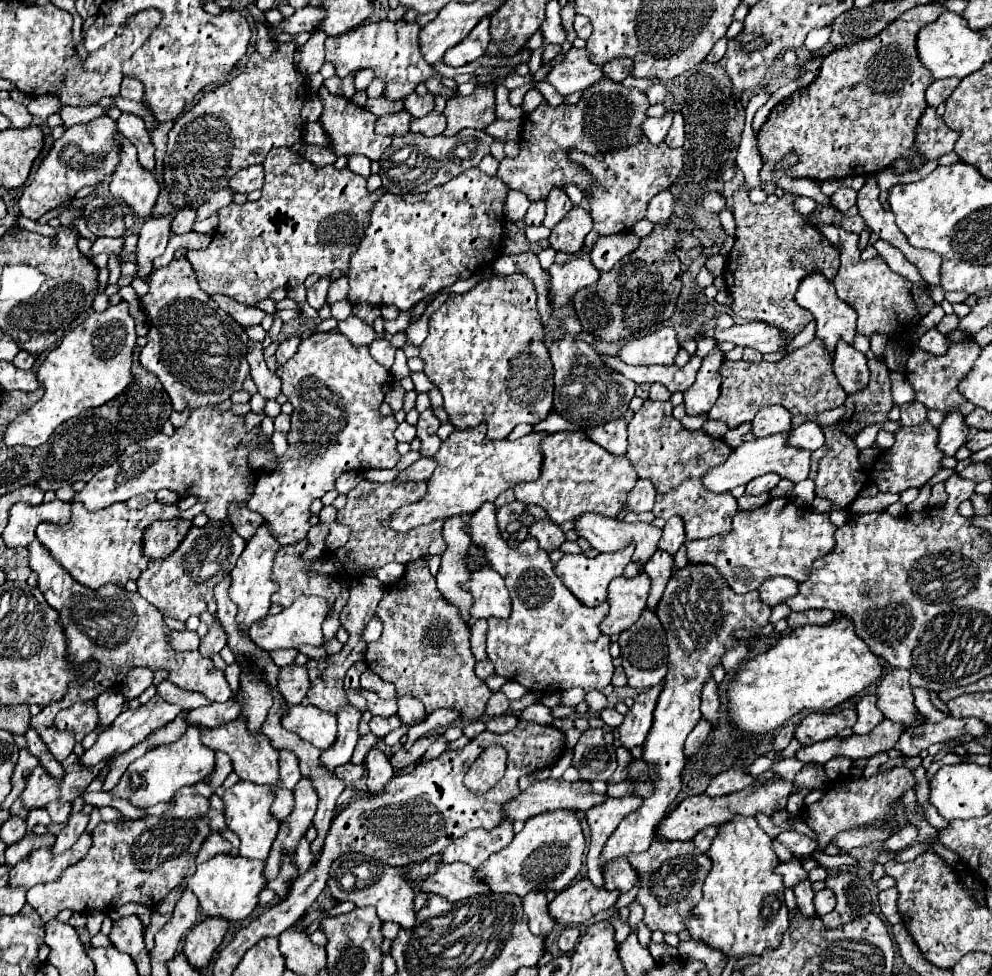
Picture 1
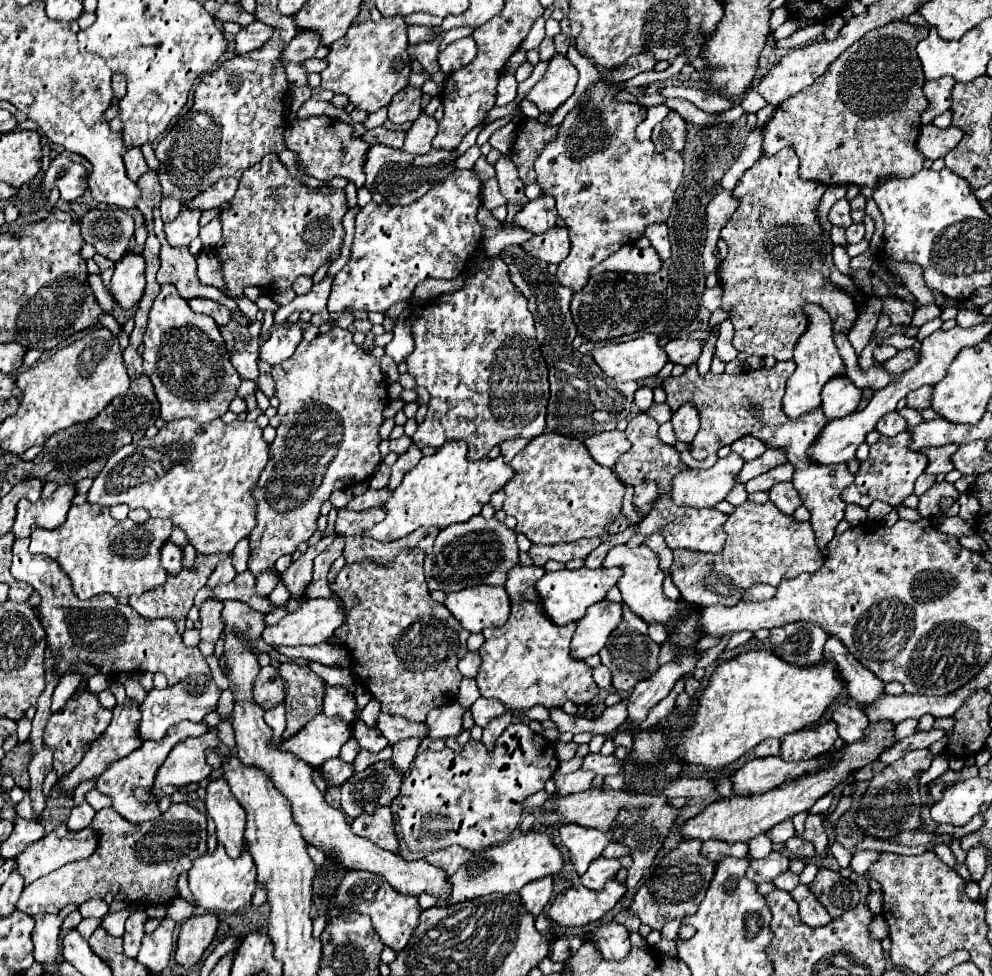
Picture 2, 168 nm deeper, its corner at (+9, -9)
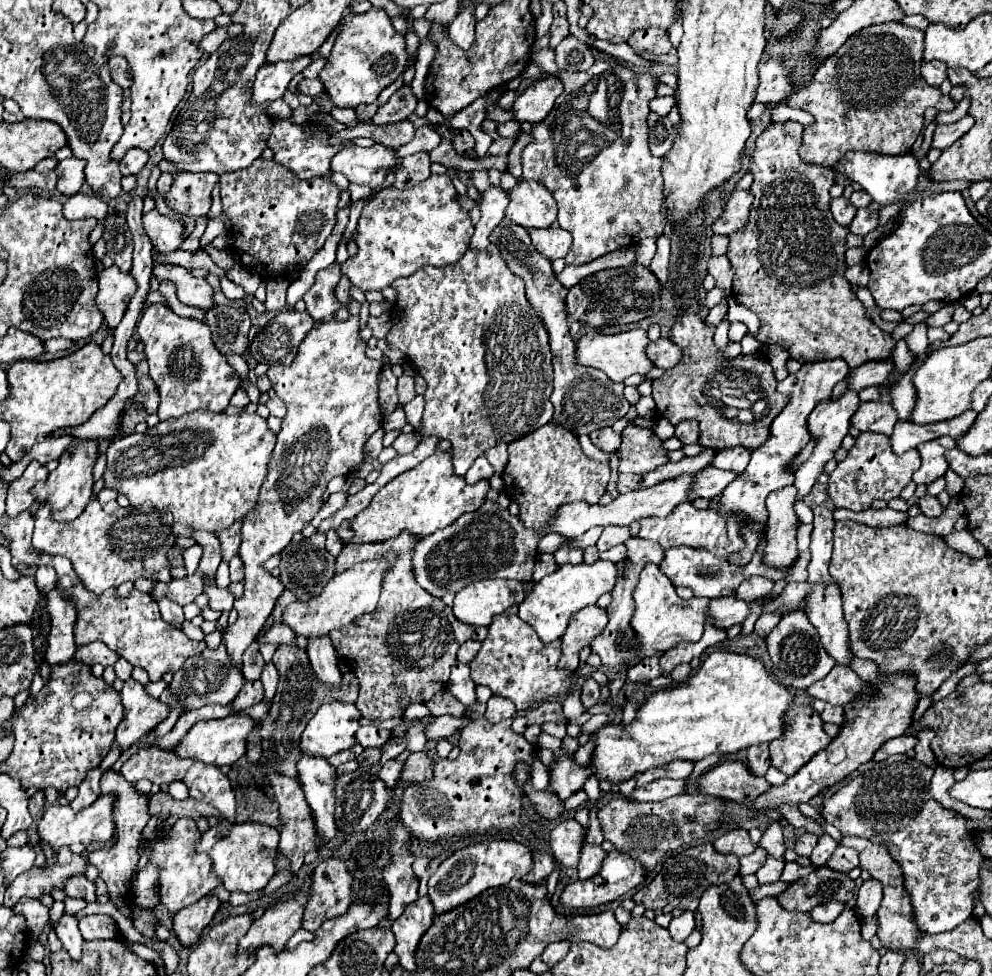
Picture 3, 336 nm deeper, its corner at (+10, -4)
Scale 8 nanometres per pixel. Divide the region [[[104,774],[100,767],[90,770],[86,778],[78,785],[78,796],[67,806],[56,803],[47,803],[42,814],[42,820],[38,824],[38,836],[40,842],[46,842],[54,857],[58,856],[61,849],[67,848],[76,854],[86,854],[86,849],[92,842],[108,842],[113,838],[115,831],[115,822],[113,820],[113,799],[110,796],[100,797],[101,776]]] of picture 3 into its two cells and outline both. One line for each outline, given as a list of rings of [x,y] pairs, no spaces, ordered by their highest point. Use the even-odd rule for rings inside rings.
[[[100,767],[93,768],[77,786],[79,789],[78,796],[69,804],[74,813],[85,810],[88,806],[93,806],[94,802],[97,802],[101,792],[99,782],[103,774],[104,772],[100,770]]]
[[[110,796],[98,797],[93,806],[88,806],[85,810],[77,813],[74,813],[70,805],[47,803],[37,828],[40,842],[46,842],[52,848],[54,857],[57,857],[63,848],[70,849],[76,854],[86,854],[86,849],[92,842],[108,842],[116,833],[112,802],[113,799]]]

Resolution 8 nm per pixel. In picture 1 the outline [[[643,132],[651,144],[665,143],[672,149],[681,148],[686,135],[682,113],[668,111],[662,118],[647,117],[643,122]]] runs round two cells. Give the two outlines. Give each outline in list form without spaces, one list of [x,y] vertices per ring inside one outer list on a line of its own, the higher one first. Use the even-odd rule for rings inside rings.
[[[668,111],[662,118],[647,117],[643,122],[643,132],[647,140],[654,145],[664,143],[668,131],[673,124],[673,111]]]
[[[673,111],[673,124],[664,139],[664,143],[672,149],[681,148],[685,142],[685,135],[686,131],[682,113]]]

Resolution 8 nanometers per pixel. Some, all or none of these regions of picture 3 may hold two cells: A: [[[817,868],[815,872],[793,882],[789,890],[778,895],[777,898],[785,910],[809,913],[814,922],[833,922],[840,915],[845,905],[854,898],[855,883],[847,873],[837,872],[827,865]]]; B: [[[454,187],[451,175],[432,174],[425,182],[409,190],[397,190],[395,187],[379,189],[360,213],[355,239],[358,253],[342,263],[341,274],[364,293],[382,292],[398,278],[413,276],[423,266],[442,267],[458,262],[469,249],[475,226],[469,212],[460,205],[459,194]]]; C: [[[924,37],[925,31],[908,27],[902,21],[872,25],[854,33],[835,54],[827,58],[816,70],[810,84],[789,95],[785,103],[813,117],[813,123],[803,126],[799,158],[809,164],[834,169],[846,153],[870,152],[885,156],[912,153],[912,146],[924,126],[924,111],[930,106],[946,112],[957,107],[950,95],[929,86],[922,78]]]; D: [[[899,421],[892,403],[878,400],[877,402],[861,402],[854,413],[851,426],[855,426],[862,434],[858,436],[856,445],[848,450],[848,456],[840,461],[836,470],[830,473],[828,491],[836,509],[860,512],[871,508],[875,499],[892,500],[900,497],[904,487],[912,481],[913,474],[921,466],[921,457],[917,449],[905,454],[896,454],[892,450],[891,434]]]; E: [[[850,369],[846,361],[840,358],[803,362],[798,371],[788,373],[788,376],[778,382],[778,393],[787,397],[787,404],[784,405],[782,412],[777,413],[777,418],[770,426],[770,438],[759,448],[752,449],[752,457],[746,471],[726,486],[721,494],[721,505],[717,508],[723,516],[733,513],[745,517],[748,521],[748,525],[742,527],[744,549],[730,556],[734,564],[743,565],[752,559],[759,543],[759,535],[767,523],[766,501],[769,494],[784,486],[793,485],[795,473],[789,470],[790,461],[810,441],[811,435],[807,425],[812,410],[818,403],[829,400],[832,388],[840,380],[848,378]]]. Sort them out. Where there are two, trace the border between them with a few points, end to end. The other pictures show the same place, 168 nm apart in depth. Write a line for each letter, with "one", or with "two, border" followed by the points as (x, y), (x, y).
A: two, border (844, 905), (835, 900), (828, 901), (814, 906), (809, 912)
B: one
C: one
D: two, border (861, 432), (878, 431), (890, 436)
E: one

